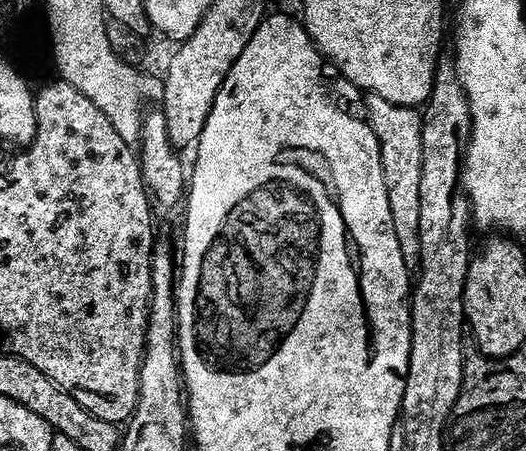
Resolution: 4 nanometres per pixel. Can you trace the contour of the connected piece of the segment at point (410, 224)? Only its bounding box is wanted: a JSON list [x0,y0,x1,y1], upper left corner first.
[364,93,423,267]

